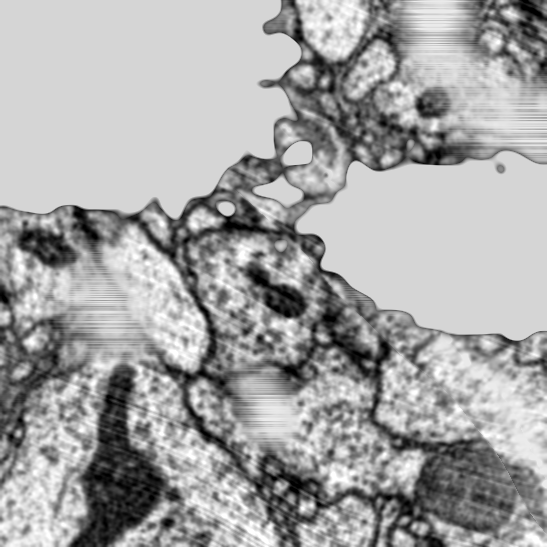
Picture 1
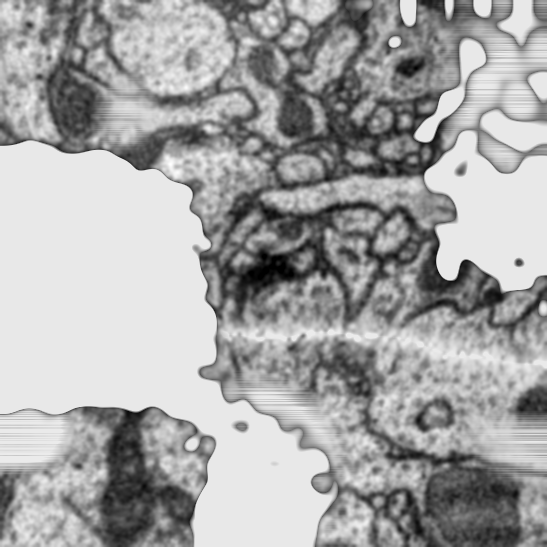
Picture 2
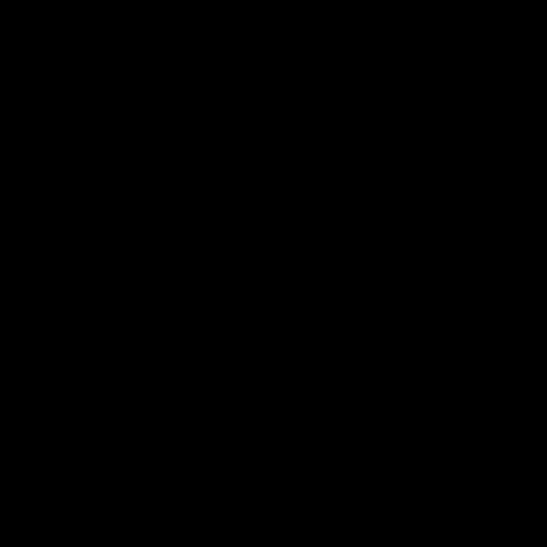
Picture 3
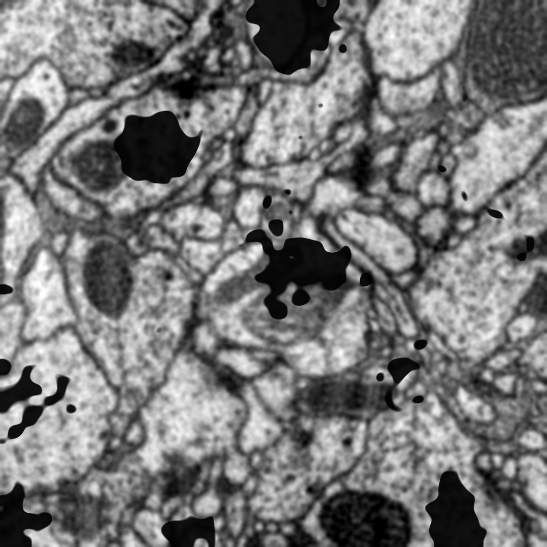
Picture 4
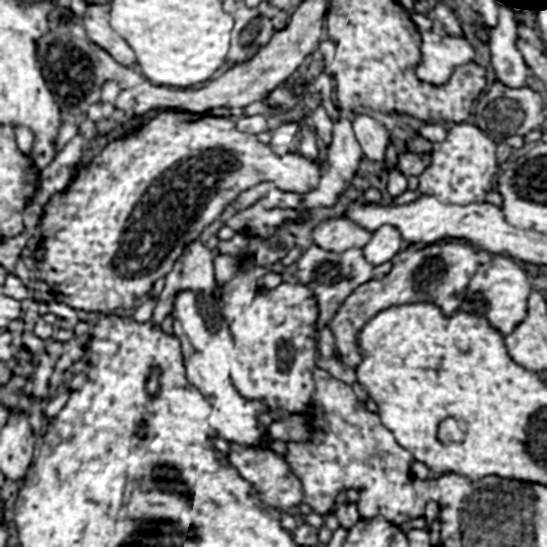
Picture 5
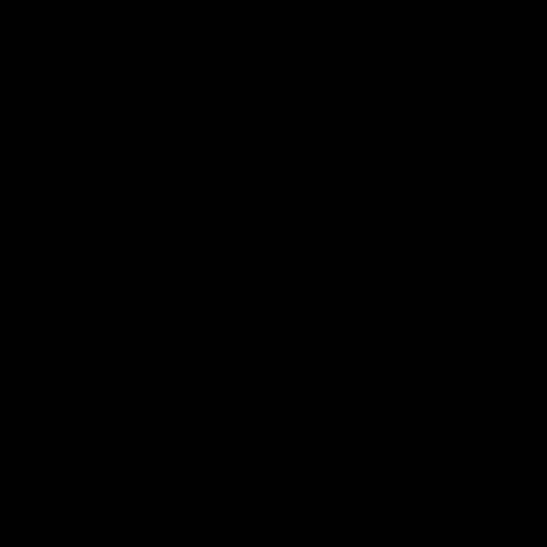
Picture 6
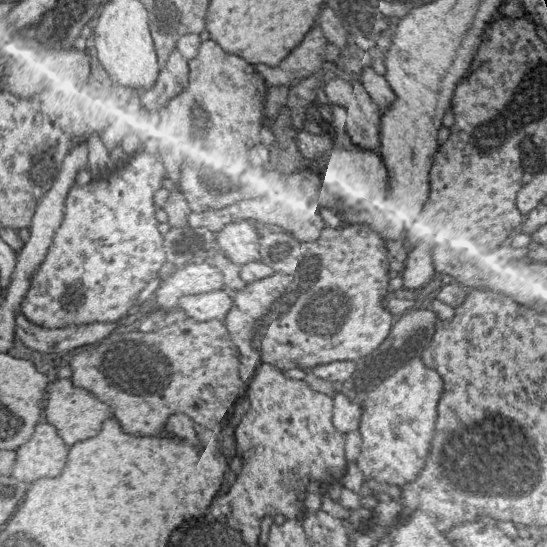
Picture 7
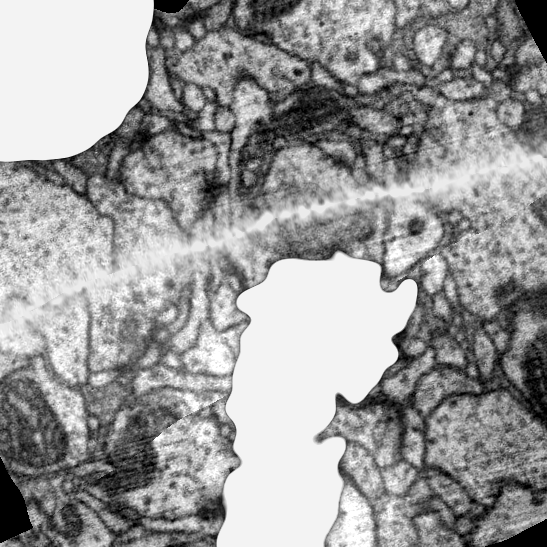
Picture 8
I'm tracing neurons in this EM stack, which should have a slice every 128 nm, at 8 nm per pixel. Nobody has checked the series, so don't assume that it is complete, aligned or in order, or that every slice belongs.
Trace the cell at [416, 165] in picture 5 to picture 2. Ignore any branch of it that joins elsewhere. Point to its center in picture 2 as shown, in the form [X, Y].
[393, 148]

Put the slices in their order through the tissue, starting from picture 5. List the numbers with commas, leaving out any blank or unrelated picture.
5, 2, 1, 7, 4, 8

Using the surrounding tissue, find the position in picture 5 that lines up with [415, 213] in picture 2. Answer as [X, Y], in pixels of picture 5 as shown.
[399, 233]

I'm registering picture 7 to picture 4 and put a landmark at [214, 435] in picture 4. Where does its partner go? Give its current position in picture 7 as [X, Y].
[307, 431]

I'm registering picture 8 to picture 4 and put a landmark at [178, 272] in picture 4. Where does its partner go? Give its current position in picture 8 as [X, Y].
[198, 302]

